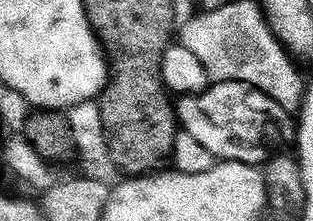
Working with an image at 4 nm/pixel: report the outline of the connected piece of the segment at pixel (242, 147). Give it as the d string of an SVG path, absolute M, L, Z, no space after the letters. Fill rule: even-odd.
M239 80L213 82L196 94L185 94L179 101L181 103L177 102L174 107L179 126L205 149L210 149L210 153L220 161L234 158L245 163L246 159L252 159L252 151L256 151L256 147L266 147L264 123L276 123L282 117L266 93Z

